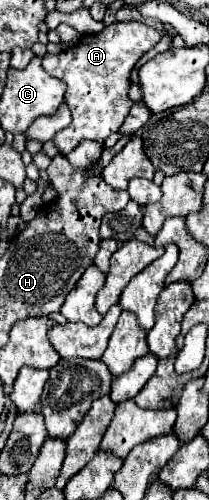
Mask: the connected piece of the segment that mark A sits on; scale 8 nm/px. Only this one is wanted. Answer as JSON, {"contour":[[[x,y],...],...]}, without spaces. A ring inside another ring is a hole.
{"contour":[[[116,21],[102,33],[84,35],[84,39],[68,51],[42,57],[42,67],[50,75],[66,81],[68,85],[64,93],[64,103],[72,111],[72,123],[70,127],[58,131],[52,139],[62,155],[68,155],[84,139],[92,139],[102,145],[106,137],[110,137],[122,127],[122,121],[128,117],[130,107],[134,105],[128,97],[130,71],[134,69],[136,61],[160,41],[160,37],[162,35],[156,29],[144,23]]]}

